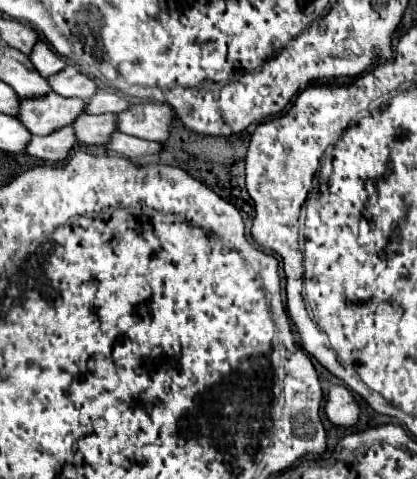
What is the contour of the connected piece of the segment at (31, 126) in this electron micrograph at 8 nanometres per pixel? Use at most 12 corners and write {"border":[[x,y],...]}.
{"border":[[52,92],[20,100],[18,120],[48,136],[86,112],[86,100]]}

